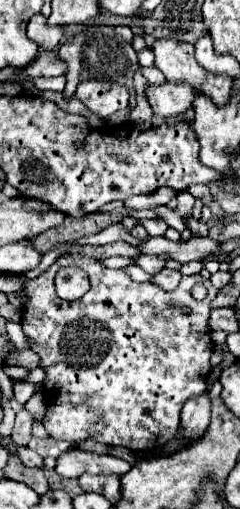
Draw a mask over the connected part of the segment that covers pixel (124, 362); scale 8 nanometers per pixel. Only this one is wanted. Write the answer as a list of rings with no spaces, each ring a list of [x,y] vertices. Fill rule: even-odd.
[[[65,254],[65,256],[71,256],[71,258],[57,258],[43,274],[39,274],[35,280],[27,280],[25,286],[23,286],[23,296],[25,296],[25,304],[21,308],[21,326],[23,326],[23,332],[27,336],[27,344],[33,352],[39,354],[39,366],[45,370],[45,398],[47,398],[47,414],[43,418],[43,426],[45,430],[53,436],[53,438],[59,438],[59,440],[67,440],[71,444],[75,442],[81,442],[81,440],[95,440],[95,442],[101,442],[101,444],[107,444],[107,446],[123,446],[123,448],[129,448],[131,452],[151,452],[151,450],[159,450],[169,438],[173,438],[175,430],[179,428],[179,414],[181,414],[181,408],[185,404],[185,400],[189,400],[191,396],[197,396],[201,392],[207,390],[207,374],[211,372],[211,364],[209,364],[209,358],[211,358],[211,352],[213,352],[213,340],[211,340],[211,328],[209,328],[209,314],[211,314],[211,302],[213,298],[217,296],[217,288],[211,286],[209,280],[203,280],[201,274],[195,274],[195,276],[183,276],[181,284],[167,292],[163,288],[159,288],[157,284],[151,284],[151,282],[145,282],[145,284],[139,284],[135,280],[131,280],[131,276],[125,272],[125,270],[113,270],[113,268],[105,268],[101,264],[101,260],[97,258],[91,258],[91,256],[85,256],[85,254]],[[61,266],[79,266],[83,268],[87,274],[89,274],[89,280],[91,280],[91,290],[81,298],[81,300],[61,300],[55,292],[53,292],[53,278],[57,274],[57,270]],[[195,284],[205,284],[209,294],[205,300],[197,302],[193,300],[191,296],[191,288]],[[179,306],[189,306],[191,308],[191,314],[181,314]],[[93,354],[105,354],[101,358],[101,362],[97,366],[93,366]]]

